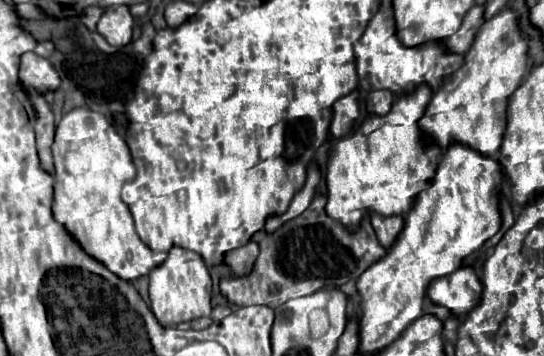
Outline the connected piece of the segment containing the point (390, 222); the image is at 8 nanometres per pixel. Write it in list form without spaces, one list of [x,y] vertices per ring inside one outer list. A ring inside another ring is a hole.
[[[372,214],[370,216],[372,226],[376,230],[376,236],[380,240],[380,244],[384,248],[390,248],[396,240],[396,236],[400,234],[400,230],[404,228],[404,220],[400,216],[380,216],[380,214]]]

